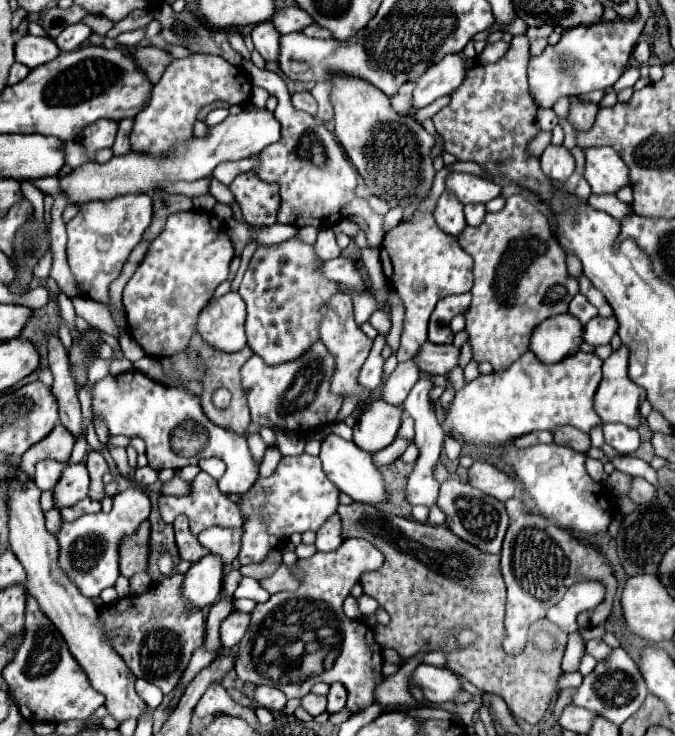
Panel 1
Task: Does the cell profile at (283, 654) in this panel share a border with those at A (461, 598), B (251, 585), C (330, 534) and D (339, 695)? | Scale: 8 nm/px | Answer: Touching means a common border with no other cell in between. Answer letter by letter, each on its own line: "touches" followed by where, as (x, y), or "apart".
A: touches (375, 547)
B: touches (266, 601)
C: touches (330, 550)
D: touches (344, 688)

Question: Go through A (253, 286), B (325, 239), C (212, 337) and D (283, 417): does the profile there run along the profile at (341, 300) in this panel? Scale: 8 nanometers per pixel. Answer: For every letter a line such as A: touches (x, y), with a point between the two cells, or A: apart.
A: touches (323, 313)
B: apart
C: apart
D: touches (333, 370)

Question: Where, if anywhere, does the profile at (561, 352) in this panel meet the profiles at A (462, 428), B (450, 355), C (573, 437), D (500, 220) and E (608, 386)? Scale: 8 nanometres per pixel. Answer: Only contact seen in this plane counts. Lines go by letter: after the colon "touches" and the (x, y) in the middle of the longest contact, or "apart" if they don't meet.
A: touches (553, 362)
B: apart
C: apart
D: touches (540, 323)
E: apart

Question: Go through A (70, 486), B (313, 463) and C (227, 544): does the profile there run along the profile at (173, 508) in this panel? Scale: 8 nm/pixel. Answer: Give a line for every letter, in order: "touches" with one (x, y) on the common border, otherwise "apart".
A: apart
B: touches (241, 515)
C: touches (219, 526)

